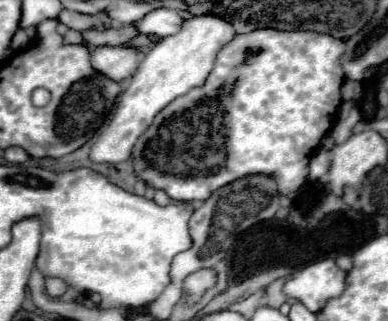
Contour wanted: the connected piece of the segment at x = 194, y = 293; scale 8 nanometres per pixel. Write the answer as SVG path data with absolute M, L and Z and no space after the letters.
M201 269L193 275L189 275L185 279L185 293L187 293L187 299L193 303L201 297L201 293L211 287L215 283L215 273L211 269Z

